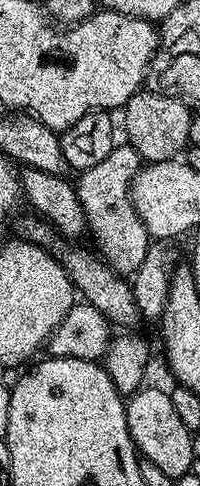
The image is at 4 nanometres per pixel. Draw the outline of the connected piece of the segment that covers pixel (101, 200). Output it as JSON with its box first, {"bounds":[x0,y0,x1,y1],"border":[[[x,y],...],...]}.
{"bounds":[75,143,151,275],"border":[[[127,143],[114,144],[111,155],[103,159],[103,163],[95,163],[95,167],[80,170],[76,178],[75,188],[81,204],[81,214],[85,216],[88,236],[93,236],[96,252],[100,254],[106,265],[118,275],[132,275],[137,272],[139,263],[143,263],[143,255],[147,255],[151,238],[143,219],[133,206],[129,197],[129,185],[134,175],[143,168],[141,156]]]}

